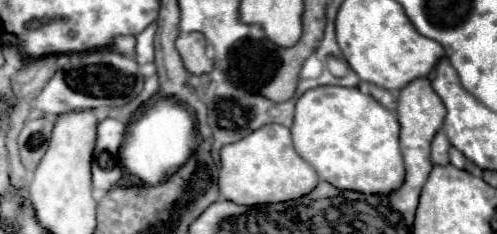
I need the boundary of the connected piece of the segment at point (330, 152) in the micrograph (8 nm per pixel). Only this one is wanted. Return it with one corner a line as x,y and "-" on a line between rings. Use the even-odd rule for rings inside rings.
319,86
307,90
295,104
295,122
291,126
295,152
307,160
321,180
341,190
357,190
363,194
385,194
401,186
405,176
403,158
399,150
399,124
397,114
383,108
373,96
363,94
359,88

